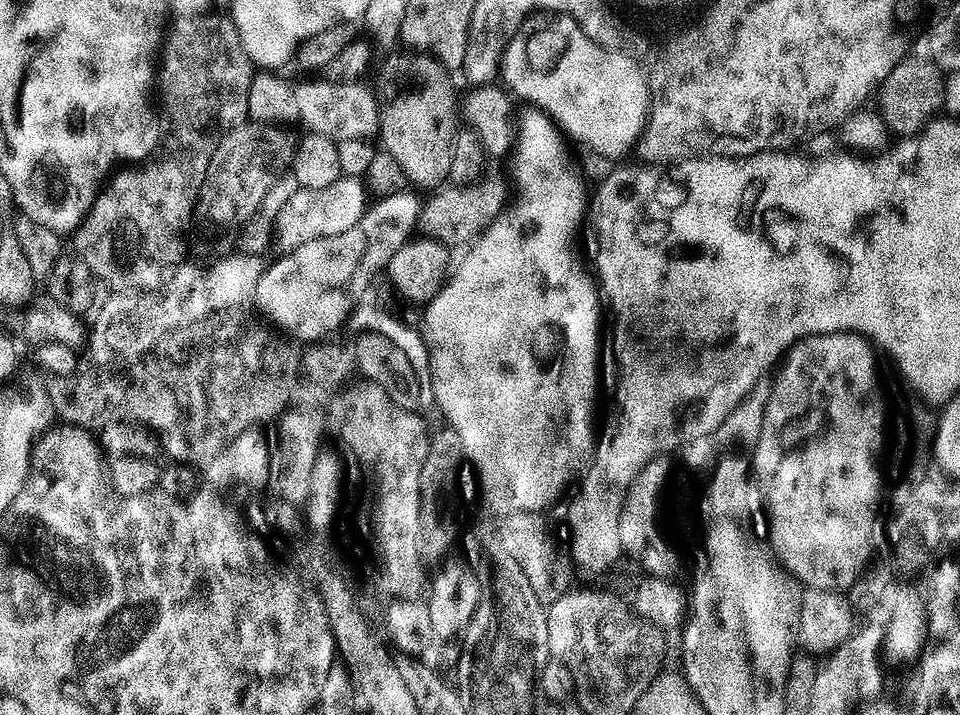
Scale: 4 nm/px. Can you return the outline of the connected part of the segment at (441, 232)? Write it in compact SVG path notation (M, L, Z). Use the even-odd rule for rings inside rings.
M484 178L475 184L467 184L464 188L444 186L431 195L434 197L423 203L420 217L416 220L419 235L449 246L467 245L473 236L481 232L495 216L500 215L506 204L503 182L488 179Z

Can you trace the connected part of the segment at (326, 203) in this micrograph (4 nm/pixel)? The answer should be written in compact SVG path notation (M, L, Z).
M341 175L339 180L322 190L297 187L295 191L296 193L281 206L280 213L276 216L276 224L274 223L275 243L280 243L281 249L284 250L291 250L311 240L348 230L350 226L354 226L354 222L362 218L370 203L365 181L353 176Z

